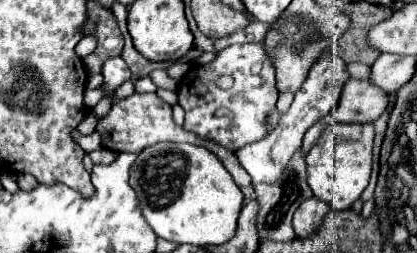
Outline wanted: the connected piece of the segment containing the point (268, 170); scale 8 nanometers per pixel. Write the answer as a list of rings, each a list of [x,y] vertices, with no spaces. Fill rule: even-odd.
[[[327,48],[327,52],[315,60],[315,64],[309,70],[307,80],[303,82],[303,86],[299,88],[299,92],[295,94],[295,100],[289,108],[289,112],[285,112],[281,116],[279,128],[275,128],[275,132],[271,132],[265,140],[257,140],[251,144],[245,144],[243,148],[239,148],[235,154],[241,162],[241,166],[247,170],[247,174],[253,178],[253,182],[275,182],[279,178],[279,172],[283,172],[283,168],[287,166],[287,160],[291,160],[293,152],[301,146],[301,140],[305,136],[305,132],[325,114],[331,112],[333,106],[337,106],[343,84],[347,82],[349,72],[347,72],[347,64],[343,60],[339,60],[339,56],[333,54],[331,48]]]

